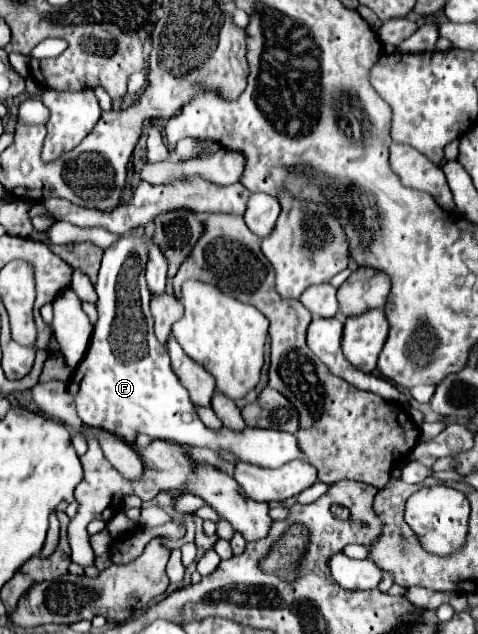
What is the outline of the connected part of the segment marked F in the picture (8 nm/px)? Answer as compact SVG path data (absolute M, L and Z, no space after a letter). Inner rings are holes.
M134 227L134 231L120 237L104 251L98 283L94 285L98 293L98 323L86 357L74 369L68 385L76 399L80 419L104 431L118 433L128 443L134 443L136 435L142 433L152 439L208 447L212 451L230 451L238 461L260 467L280 467L288 461L302 459L298 439L292 433L258 427L246 427L244 431L222 427L214 431L200 421L186 387L180 385L170 367L166 347L154 337L150 293L144 279L148 263L144 235L144 227Z

